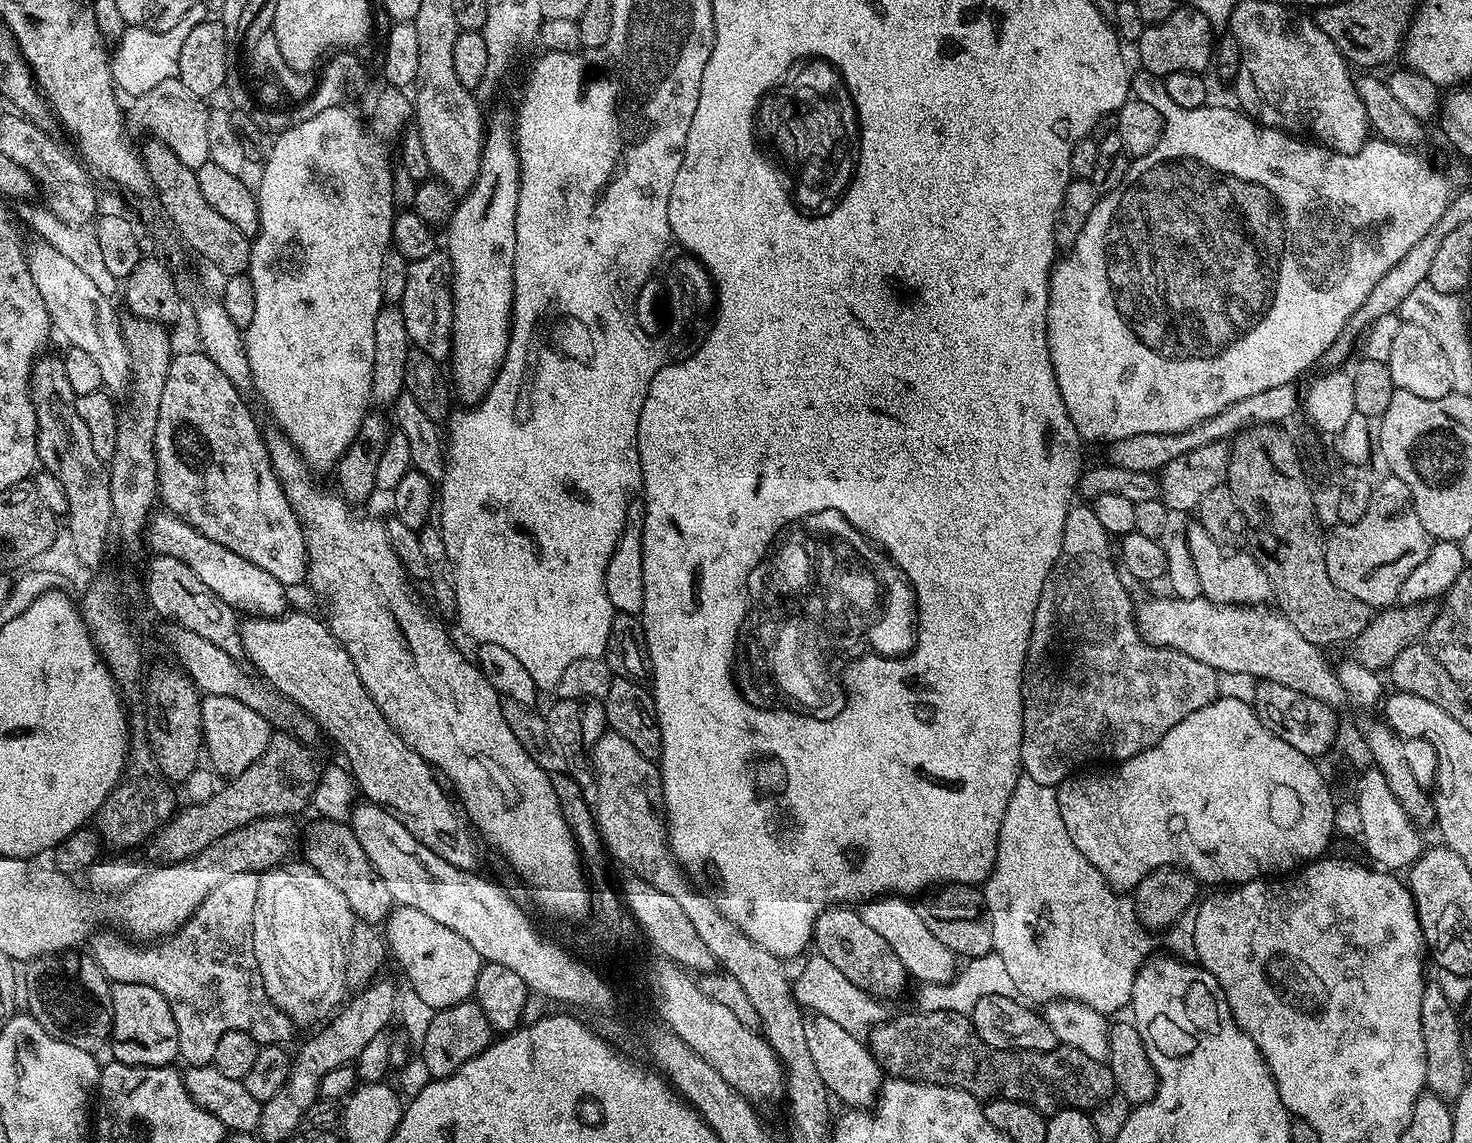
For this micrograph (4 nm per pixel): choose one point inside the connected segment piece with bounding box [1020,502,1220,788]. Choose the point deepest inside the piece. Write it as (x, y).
(1093, 689)

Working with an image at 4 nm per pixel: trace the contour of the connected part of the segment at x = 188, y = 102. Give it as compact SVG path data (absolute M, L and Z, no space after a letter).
M179 78L167 80L154 86L146 94L135 97L131 101L132 109L126 112L127 119L136 128L148 132L149 137L155 138L166 145L186 166L196 169L208 161L210 146L206 135L206 122L208 121L209 105L198 95L191 92L187 86L182 86Z

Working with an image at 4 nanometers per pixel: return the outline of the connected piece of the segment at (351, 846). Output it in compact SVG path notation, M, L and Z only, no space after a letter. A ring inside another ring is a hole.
M323 818L317 821L308 828L308 845L304 848L307 867L322 874L326 882L331 882L342 893L342 898L350 902L350 910L357 921L383 925L394 907L394 901L386 882L382 882L382 874L374 870L370 858L366 858L366 850L362 850L347 823Z

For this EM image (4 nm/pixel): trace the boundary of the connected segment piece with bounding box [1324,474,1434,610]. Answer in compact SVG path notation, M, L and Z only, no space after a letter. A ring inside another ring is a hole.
M1397 476L1385 477L1375 481L1366 514L1353 524L1337 523L1324 542L1330 582L1350 598L1366 602L1373 610L1383 610L1399 601L1402 582L1406 582L1406 577L1430 554L1434 543L1418 518L1418 510L1414 510L1410 486Z

